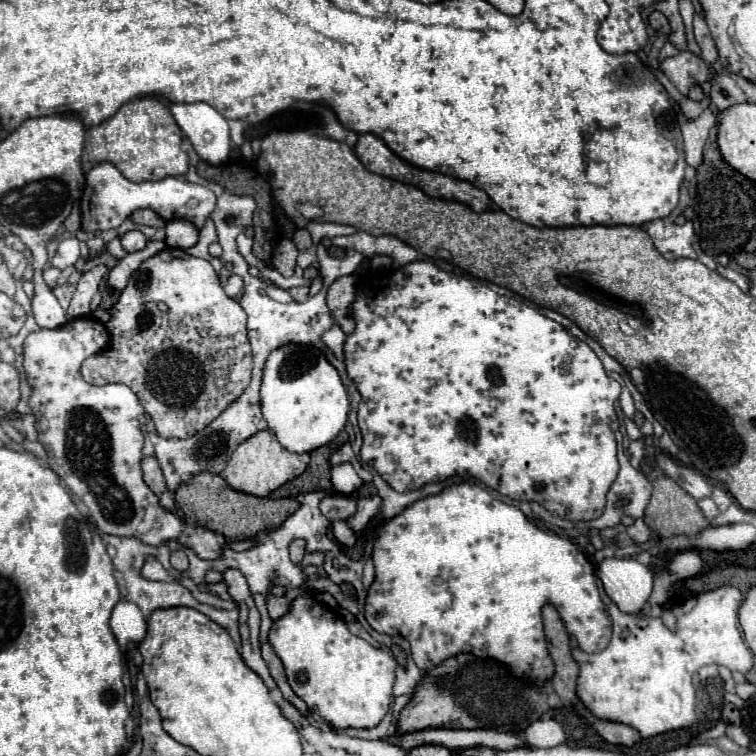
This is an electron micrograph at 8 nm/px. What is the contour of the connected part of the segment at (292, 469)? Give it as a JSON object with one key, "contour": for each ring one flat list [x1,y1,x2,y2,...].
{"contour":[[270,430,256,432,248,440,244,440,230,456,226,470,222,472,222,478,228,482,230,488,238,492,246,492,252,496,268,496,288,480,300,476,308,466,310,456,308,454,294,454,288,452]]}

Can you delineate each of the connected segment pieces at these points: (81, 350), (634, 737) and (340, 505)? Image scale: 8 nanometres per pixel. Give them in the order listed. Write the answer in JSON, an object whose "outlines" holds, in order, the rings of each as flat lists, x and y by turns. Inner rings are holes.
{"outlines":[[[82,316,66,322,64,326,30,332,24,340,24,372,32,386,28,406,36,418,38,440,48,452,48,464,64,480,68,490,88,508,96,526,112,536,140,538,144,544,160,546,176,540,184,548,194,550,202,560,216,560,226,550,224,536,214,534,196,524,188,524,176,514,158,504,158,496,142,480,142,444,138,416,144,408,138,396,122,384,92,386,80,374,82,362,90,354,100,354,110,344,110,334,102,322,92,316],[146,506,158,510,162,528,138,534,136,526,144,516]],[[594,718,594,728,596,732,610,744,620,744,620,746,632,746,634,742,640,740,640,734,624,724,618,722,606,722,606,720,598,720]],[[326,496,320,502,320,510,328,520,346,520,356,512,356,500,350,496]]]}

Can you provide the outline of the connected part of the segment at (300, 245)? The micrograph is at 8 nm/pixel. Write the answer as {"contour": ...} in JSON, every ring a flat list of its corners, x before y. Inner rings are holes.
{"contour":[[296,230,296,234,294,234,294,244,296,244,296,248,302,252,302,250,308,250,310,246,312,246,312,238,310,238,310,234,308,234,308,230]]}

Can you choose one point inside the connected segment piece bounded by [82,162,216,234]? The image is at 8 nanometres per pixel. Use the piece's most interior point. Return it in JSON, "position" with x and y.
{"position":[110,198]}

